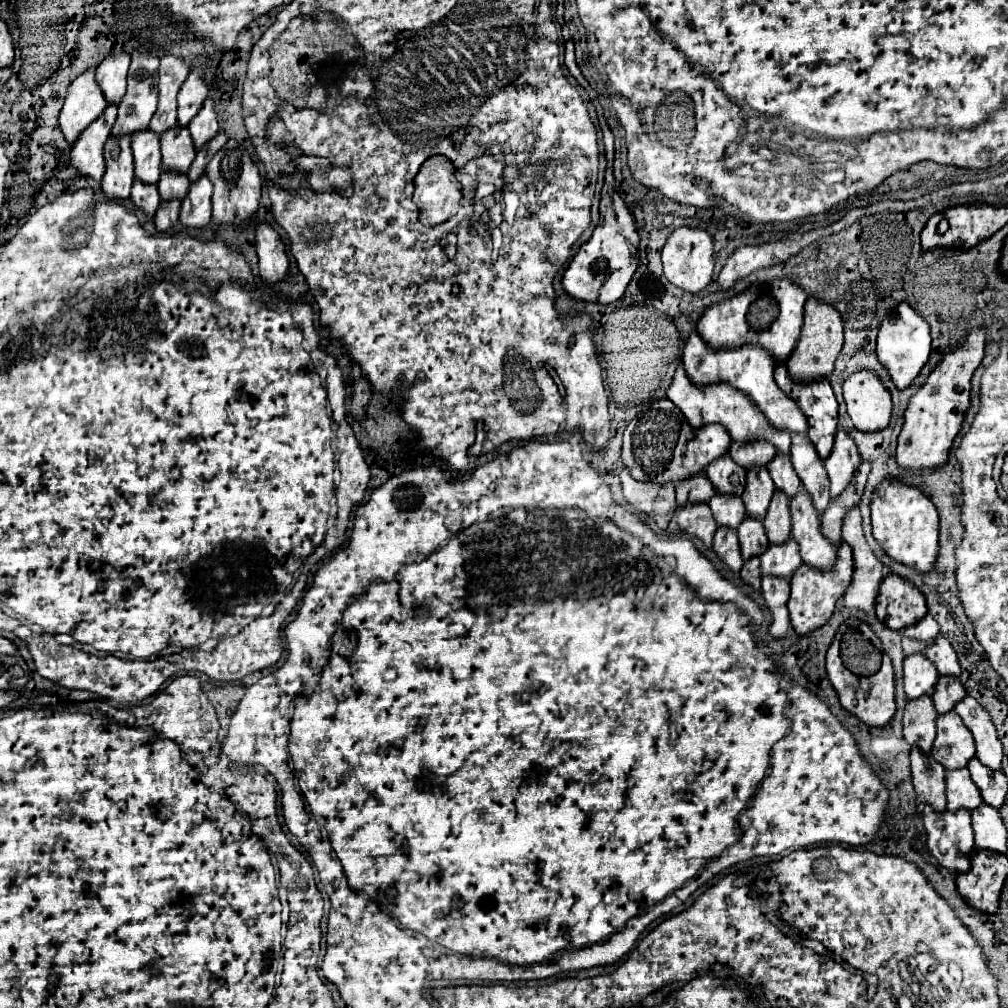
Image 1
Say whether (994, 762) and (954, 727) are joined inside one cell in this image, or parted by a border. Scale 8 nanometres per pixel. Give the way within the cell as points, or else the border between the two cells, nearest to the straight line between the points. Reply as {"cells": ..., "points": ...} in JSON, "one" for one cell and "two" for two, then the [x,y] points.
{"cells":"two","points":[[954,710],[972,733],[976,757]]}

